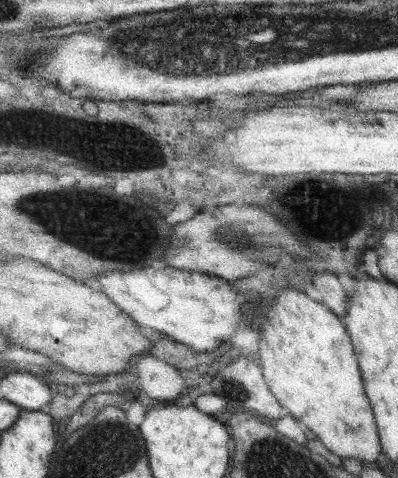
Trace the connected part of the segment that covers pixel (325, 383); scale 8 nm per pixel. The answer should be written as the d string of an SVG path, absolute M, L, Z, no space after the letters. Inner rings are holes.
M291 286L280 291L270 304L260 334L260 356L264 360L264 378L272 394L288 412L310 428L322 444L340 458L374 462L382 452L377 422L365 391L353 344L343 320L328 307L310 298L301 288Z

